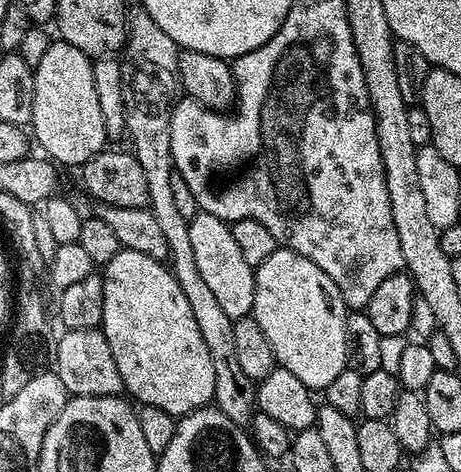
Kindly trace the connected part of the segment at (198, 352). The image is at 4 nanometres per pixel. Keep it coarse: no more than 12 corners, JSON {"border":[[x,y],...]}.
{"border":[[119,248],[100,328],[135,402],[214,399],[208,347],[163,262]]}

